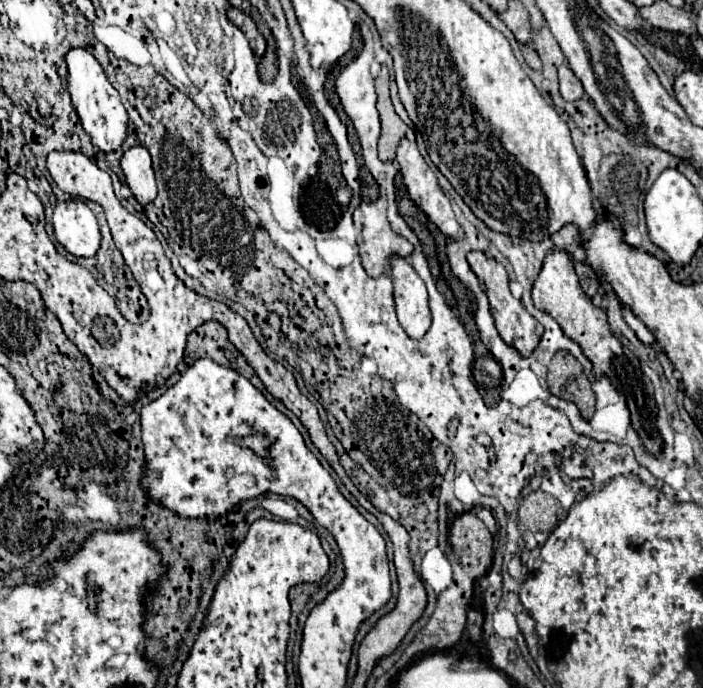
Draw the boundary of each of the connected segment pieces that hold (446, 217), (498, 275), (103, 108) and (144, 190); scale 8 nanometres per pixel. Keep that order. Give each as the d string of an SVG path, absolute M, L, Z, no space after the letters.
M406 137L400 141L400 145L398 145L398 161L400 161L400 173L402 173L402 177L404 177L404 183L406 183L406 187L408 187L408 193L410 193L410 197L412 197L412 201L430 217L430 221L444 233L444 235L448 235L450 239L464 239L464 231L462 231L462 227L460 227L460 233L458 233L458 221L456 221L456 217L454 217L454 211L452 211L452 207L450 207L450 201L448 201L448 197L444 195L444 191L442 191L442 187L438 185L438 181L436 181L436 175L434 175L434 171L426 165L426 161L424 161L424 157L420 155L420 151L418 151L418 147L416 147L416 141L408 141Z
M470 251L468 253L468 263L470 263L472 271L476 273L476 277L480 279L480 285L490 299L490 309L492 309L492 315L496 319L496 329L498 329L500 337L508 345L516 347L520 351L520 355L528 357L534 351L534 347L538 345L538 341L544 333L544 327L524 309L524 305L518 299L512 297L512 293L508 289L508 273L494 257L486 257L486 253L482 253L482 251Z
M72 49L66 55L66 65L68 65L68 89L72 95L72 103L76 107L76 113L80 117L80 123L84 131L90 135L92 143L102 149L102 151L116 151L122 147L126 139L126 127L128 127L128 113L122 105L122 99L118 91L110 85L106 79L106 73L102 71L100 63L96 61L94 55L90 55L86 49Z
M142 145L128 149L124 153L120 165L122 165L128 187L132 189L134 197L142 205L152 203L154 197L156 197L156 179L154 179L152 157L150 157L148 149L142 147Z

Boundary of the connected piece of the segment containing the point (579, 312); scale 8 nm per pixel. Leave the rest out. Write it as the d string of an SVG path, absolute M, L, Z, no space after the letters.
M554 247L544 257L542 269L540 269L540 273L538 273L536 281L534 281L534 287L532 287L532 301L534 301L536 309L548 311L560 323L564 335L568 335L570 339L574 339L582 347L584 355L594 365L594 377L596 379L608 377L618 387L618 391L626 397L630 417L632 417L632 425L638 431L638 435L644 441L650 441L650 439L658 441L660 433L654 427L658 411L656 411L656 405L654 405L652 383L646 377L646 399L644 399L644 373L640 369L638 359L634 357L634 353L632 355L626 353L622 343L612 335L606 313L600 307L596 307L590 301L590 297L582 291L582 287L578 283L578 275L574 273L572 255L566 249Z

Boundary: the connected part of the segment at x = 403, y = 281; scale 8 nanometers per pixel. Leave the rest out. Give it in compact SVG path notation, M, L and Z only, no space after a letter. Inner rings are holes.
M392 255L392 281L394 281L396 313L402 329L412 339L424 337L424 333L432 323L426 285L422 283L414 267L408 263L408 259L400 255Z

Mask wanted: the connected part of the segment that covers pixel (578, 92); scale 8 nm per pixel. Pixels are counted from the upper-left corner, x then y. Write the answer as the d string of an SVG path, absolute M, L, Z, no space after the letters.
M562 65L558 69L558 79L560 79L560 93L566 101L576 101L582 99L584 95L584 87L582 83L578 83L578 77L570 71L568 65Z

